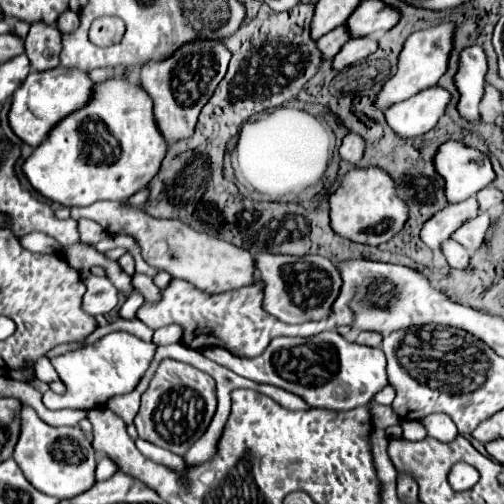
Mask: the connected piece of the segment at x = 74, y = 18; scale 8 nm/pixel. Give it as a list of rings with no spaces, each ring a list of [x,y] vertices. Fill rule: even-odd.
[[[66,9],[64,13],[58,15],[56,25],[60,31],[74,31],[74,27],[78,27],[78,13],[74,13],[72,9]]]

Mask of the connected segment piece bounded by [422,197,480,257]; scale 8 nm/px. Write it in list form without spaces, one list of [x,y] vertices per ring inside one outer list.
[[[470,197],[462,203],[448,205],[446,209],[438,211],[438,215],[434,215],[430,221],[424,223],[422,241],[436,253],[436,257],[442,257],[442,251],[440,251],[442,241],[446,241],[454,233],[454,229],[474,219],[478,213],[480,209],[478,209],[476,197]]]

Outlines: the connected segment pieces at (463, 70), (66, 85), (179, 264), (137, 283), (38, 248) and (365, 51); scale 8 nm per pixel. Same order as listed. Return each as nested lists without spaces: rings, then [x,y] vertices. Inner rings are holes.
[[[480,45],[466,47],[460,55],[460,67],[456,73],[456,87],[460,91],[458,111],[468,121],[478,121],[478,105],[484,95],[484,77],[488,73],[488,59]]]
[[[54,67],[42,73],[30,73],[22,87],[12,97],[10,107],[10,125],[14,133],[28,145],[38,147],[48,133],[70,113],[82,109],[88,105],[94,93],[94,81],[88,77],[86,71],[80,69],[66,69],[66,67]]]
[[[98,201],[90,207],[72,207],[72,219],[92,219],[108,235],[130,235],[136,239],[142,257],[148,265],[168,271],[176,279],[184,279],[206,293],[222,293],[232,291],[244,285],[254,283],[254,257],[232,243],[226,243],[208,233],[196,231],[182,221],[176,219],[156,219],[138,207],[130,207],[128,203],[112,203]]]
[[[134,273],[132,275],[132,285],[136,287],[136,291],[140,291],[146,301],[158,301],[160,299],[160,289],[154,285],[154,281],[148,277],[148,275],[142,275],[142,273]]]
[[[32,232],[21,237],[20,243],[32,253],[50,254],[61,250],[61,246],[55,239],[40,232]]]
[[[352,37],[342,49],[340,53],[334,57],[334,69],[342,71],[346,65],[352,65],[356,61],[362,61],[364,57],[372,55],[378,49],[378,43],[374,37]]]

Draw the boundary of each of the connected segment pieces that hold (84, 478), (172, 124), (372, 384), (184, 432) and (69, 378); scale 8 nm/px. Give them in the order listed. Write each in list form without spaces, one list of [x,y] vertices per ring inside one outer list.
[[[22,405],[20,437],[14,447],[14,461],[38,491],[58,499],[72,499],[96,483],[96,451],[84,431],[80,427],[50,427],[30,405]]]
[[[198,41],[180,47],[170,59],[158,63],[146,63],[140,71],[140,87],[150,95],[154,103],[154,121],[166,141],[166,145],[176,143],[178,139],[186,139],[194,133],[198,115],[202,107],[212,97],[214,89],[226,75],[226,67],[230,61],[230,53],[224,43]]]
[[[324,331],[316,337],[276,337],[270,347],[254,359],[240,359],[220,347],[210,347],[210,351],[202,353],[240,377],[290,391],[302,397],[310,407],[350,411],[368,403],[382,387],[388,385],[386,357],[382,355],[382,349],[350,343],[336,331]]]
[[[164,359],[156,369],[150,387],[142,395],[140,411],[134,419],[138,437],[154,443],[162,449],[168,449],[180,457],[188,451],[188,447],[200,439],[212,421],[216,411],[216,385],[210,375],[198,371],[196,367],[188,367],[180,361]]]
[[[116,331],[92,345],[84,345],[80,349],[58,355],[50,361],[68,391],[64,395],[54,395],[48,391],[44,393],[42,403],[52,411],[66,409],[66,407],[84,409],[84,411],[94,407],[104,407],[106,399],[134,391],[134,387],[138,385],[138,379],[144,375],[150,361],[154,359],[154,351],[156,351],[154,343],[146,343],[130,333]]]

